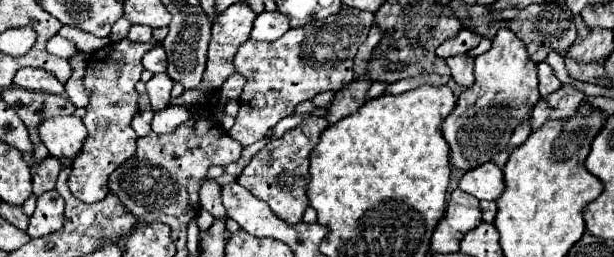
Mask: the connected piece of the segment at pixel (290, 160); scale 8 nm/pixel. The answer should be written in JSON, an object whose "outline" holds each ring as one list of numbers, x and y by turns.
{"outline":[[309,117,301,121,295,129,287,131,283,137,269,141,243,169,237,183,249,189,257,199,263,199,271,207,271,211,275,211,275,215,283,221,299,223,305,209,309,207,309,199,305,195,305,185,309,181,309,153,317,145,319,135,327,125,329,121,321,117]]}

